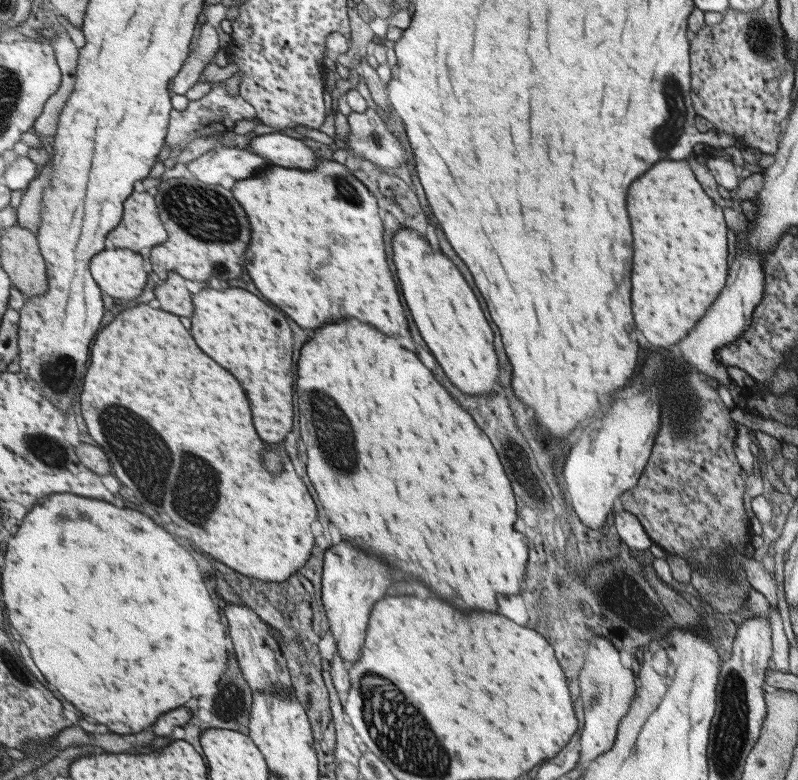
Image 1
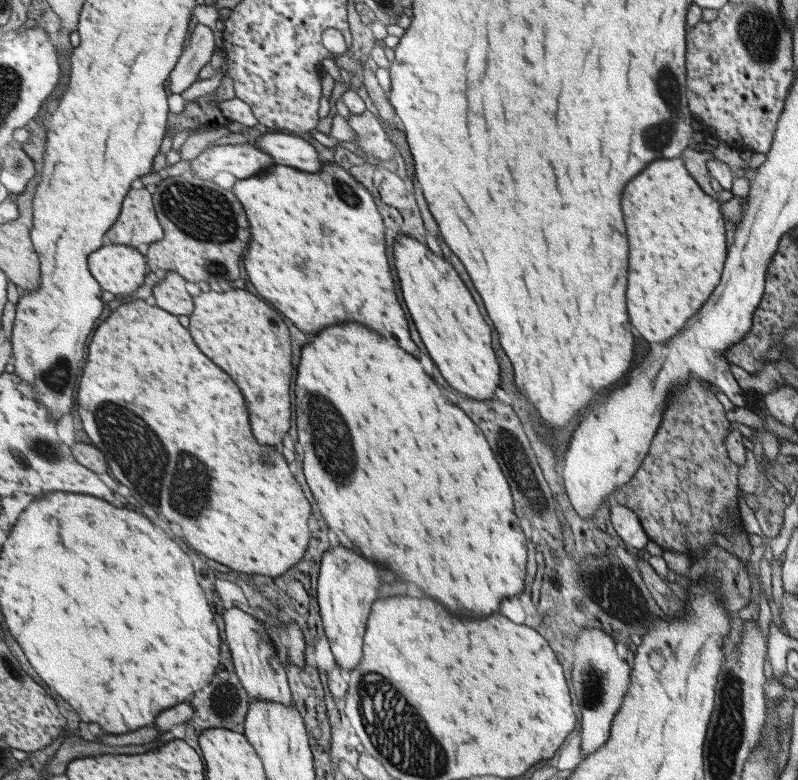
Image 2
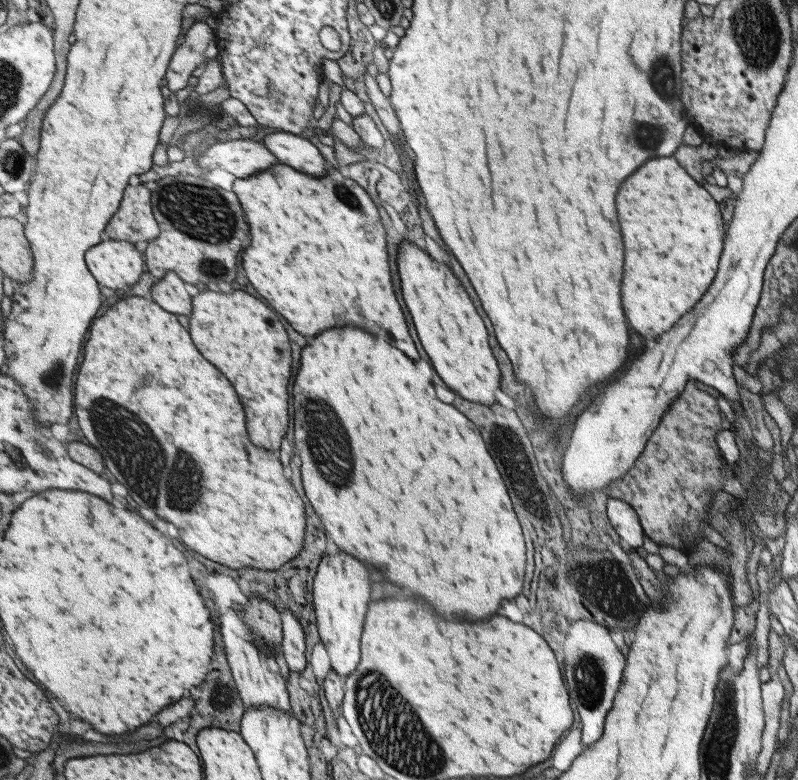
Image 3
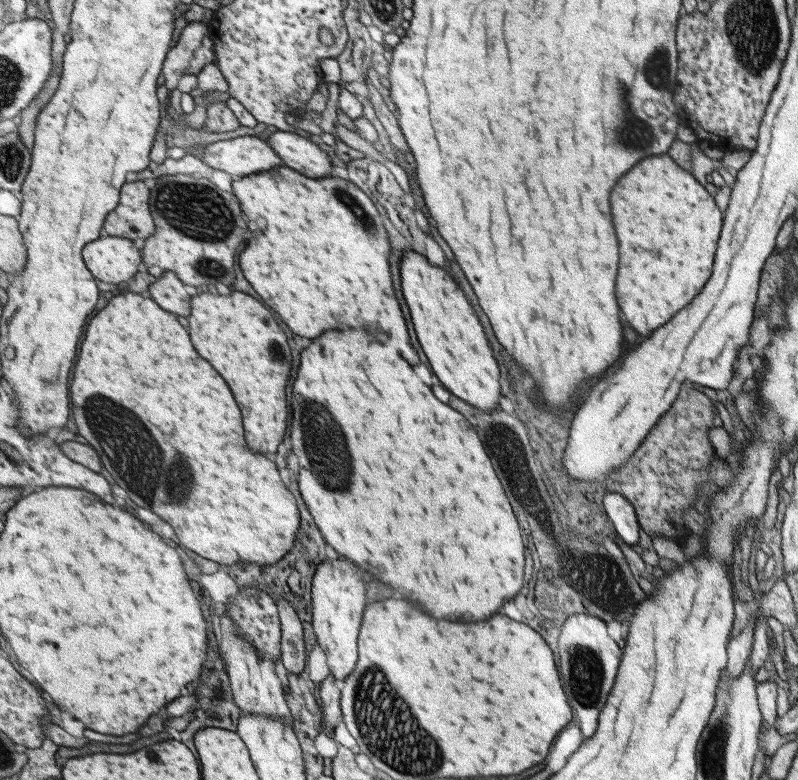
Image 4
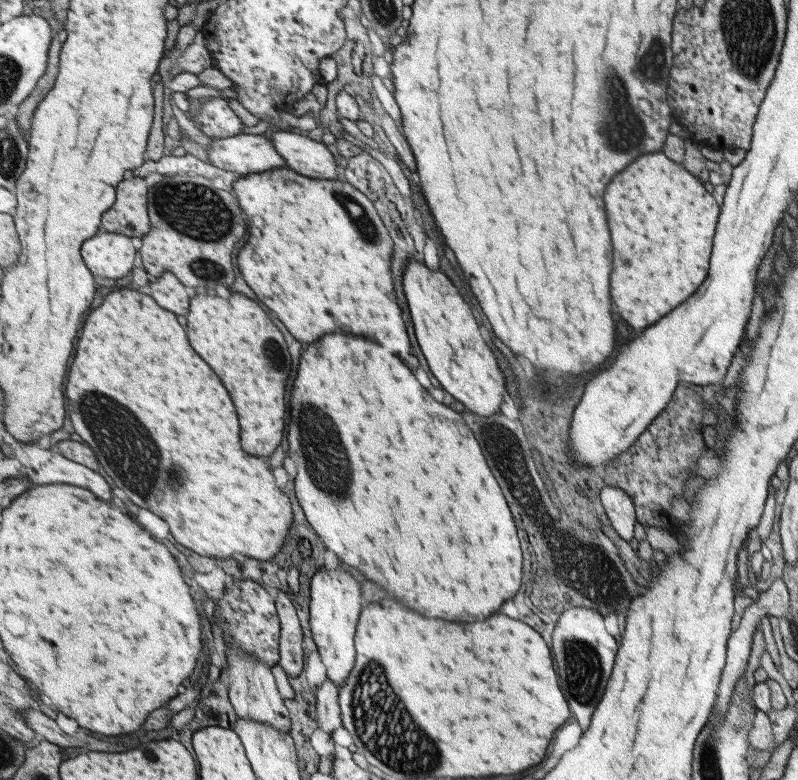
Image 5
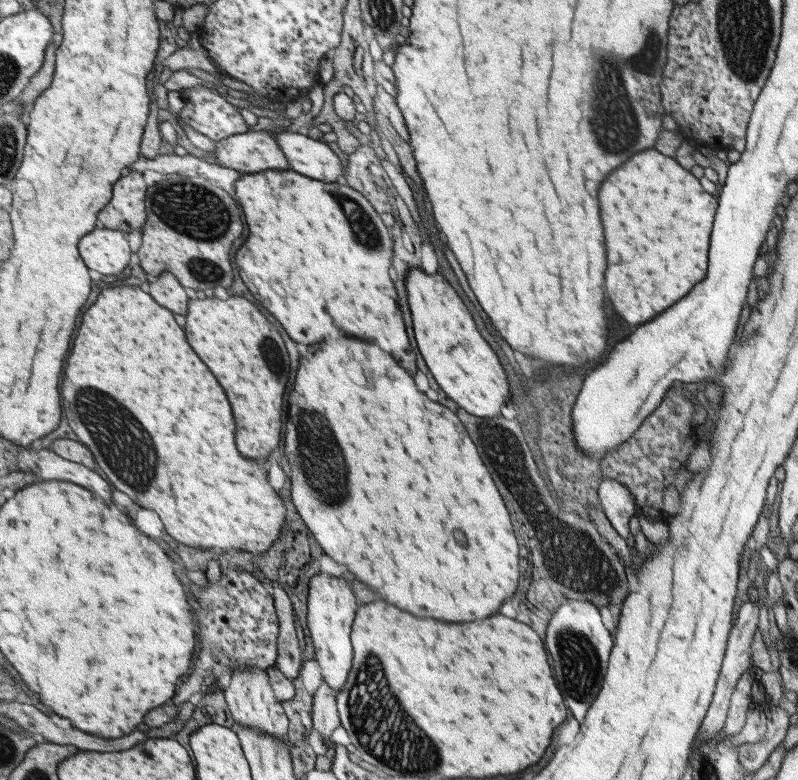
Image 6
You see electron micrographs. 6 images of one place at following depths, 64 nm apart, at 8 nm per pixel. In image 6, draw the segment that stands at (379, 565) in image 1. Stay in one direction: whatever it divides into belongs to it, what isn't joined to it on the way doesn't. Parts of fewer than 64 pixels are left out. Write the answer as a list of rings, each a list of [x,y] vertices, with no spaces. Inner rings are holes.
[[[318,574],[311,579],[308,598],[308,625],[316,648],[315,660],[321,668],[322,680],[341,690],[353,668],[352,631],[355,622],[355,590],[345,578]]]

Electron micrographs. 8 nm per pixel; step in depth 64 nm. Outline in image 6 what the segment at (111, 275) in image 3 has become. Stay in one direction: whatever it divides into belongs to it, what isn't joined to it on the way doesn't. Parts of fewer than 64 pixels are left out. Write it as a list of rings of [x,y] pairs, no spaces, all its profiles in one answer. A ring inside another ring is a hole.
[[[97,227],[84,236],[79,250],[87,261],[87,266],[97,275],[121,274],[133,256],[127,232],[121,228]]]

